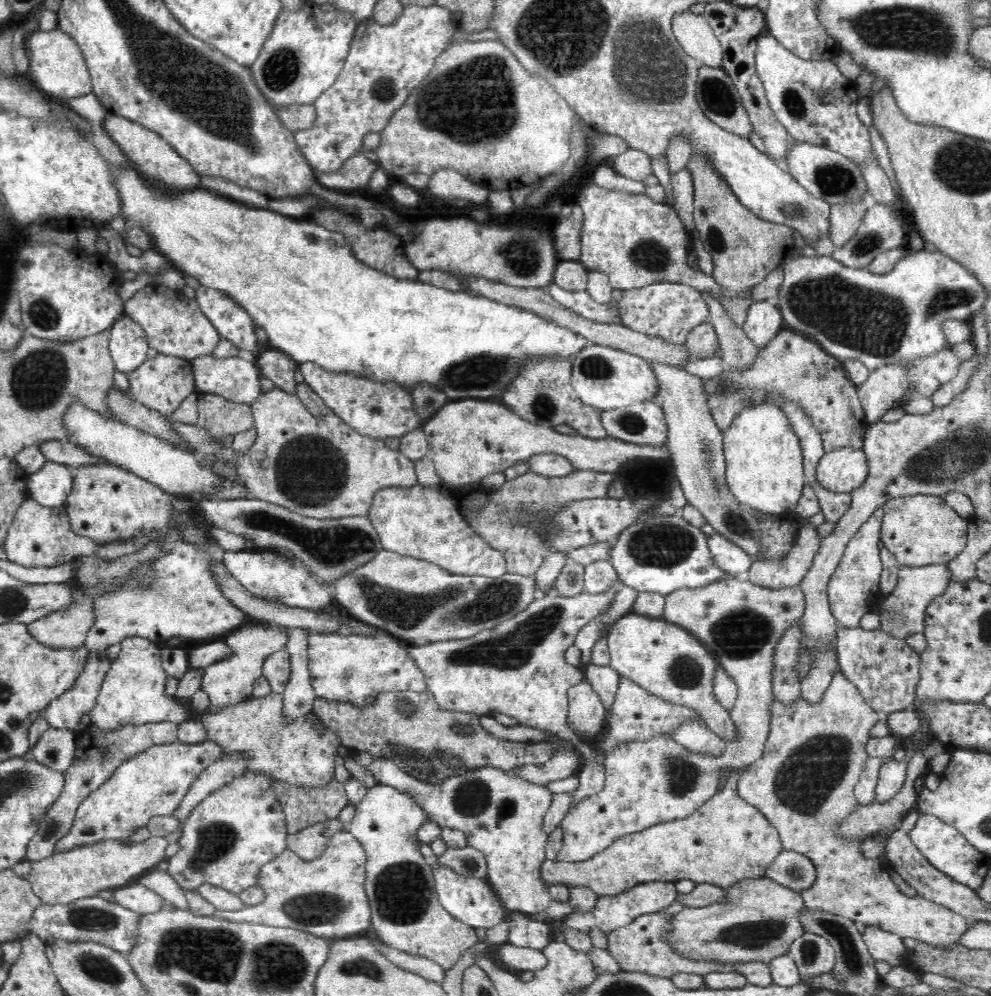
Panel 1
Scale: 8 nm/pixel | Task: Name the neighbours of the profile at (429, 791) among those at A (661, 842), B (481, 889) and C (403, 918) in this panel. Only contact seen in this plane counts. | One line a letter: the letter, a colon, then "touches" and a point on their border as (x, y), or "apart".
A: touches (541, 874)
B: touches (496, 895)
C: touches (408, 794)

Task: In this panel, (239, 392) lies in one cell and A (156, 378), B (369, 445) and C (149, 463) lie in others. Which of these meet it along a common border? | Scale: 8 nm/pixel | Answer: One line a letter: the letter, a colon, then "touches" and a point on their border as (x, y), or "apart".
A: touches (193, 375)
B: touches (256, 399)
C: apart

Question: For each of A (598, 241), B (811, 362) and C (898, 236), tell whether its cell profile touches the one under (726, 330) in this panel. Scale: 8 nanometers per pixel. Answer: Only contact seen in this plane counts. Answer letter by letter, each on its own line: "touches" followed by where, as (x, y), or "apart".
A: touches (712, 296)
B: touches (744, 367)
C: apart

